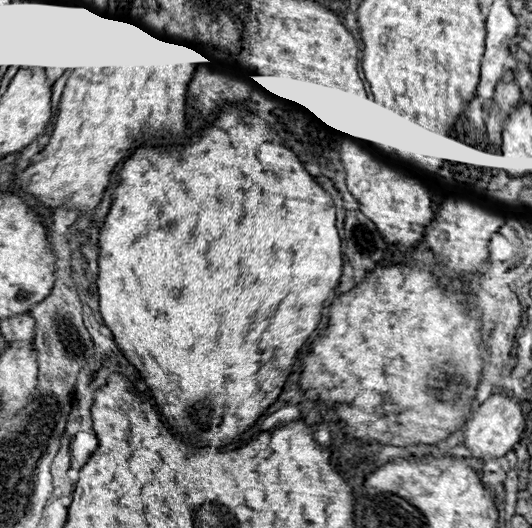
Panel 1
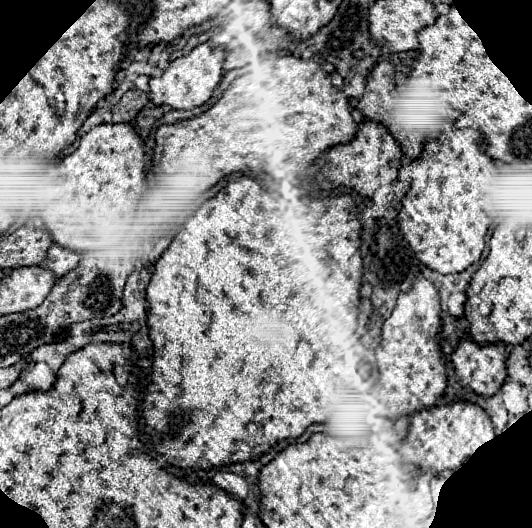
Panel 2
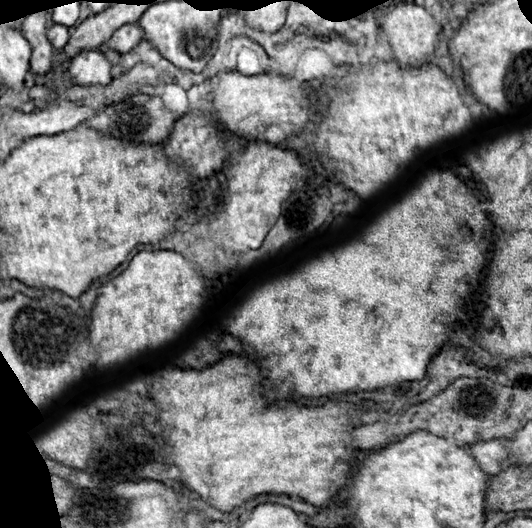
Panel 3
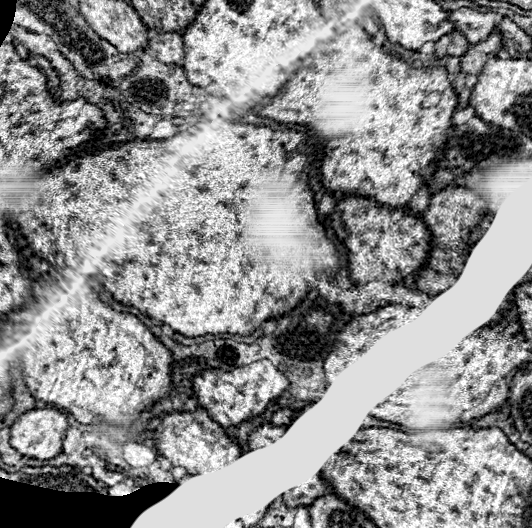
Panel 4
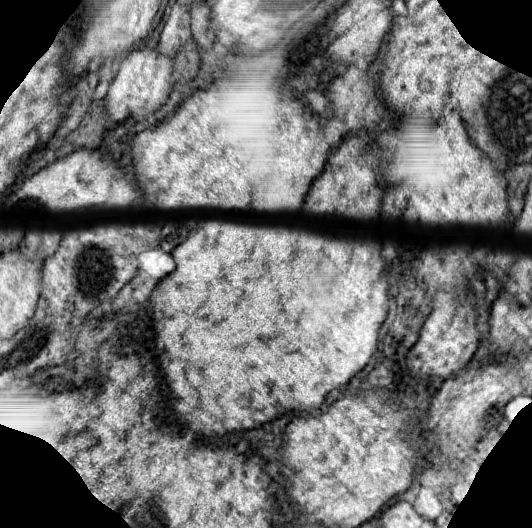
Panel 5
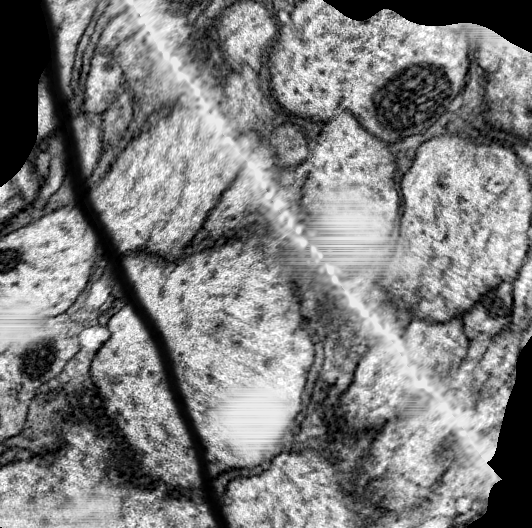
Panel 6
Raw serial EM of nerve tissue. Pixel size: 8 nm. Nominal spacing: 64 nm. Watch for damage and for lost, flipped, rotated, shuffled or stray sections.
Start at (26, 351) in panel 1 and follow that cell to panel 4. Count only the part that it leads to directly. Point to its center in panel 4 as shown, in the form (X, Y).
(117, 22)

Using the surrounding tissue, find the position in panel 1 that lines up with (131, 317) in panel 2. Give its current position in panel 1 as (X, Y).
(107, 352)

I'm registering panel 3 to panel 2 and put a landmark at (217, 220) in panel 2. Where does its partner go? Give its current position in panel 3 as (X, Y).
(312, 375)

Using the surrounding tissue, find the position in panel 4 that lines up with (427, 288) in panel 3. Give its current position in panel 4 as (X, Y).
(118, 180)

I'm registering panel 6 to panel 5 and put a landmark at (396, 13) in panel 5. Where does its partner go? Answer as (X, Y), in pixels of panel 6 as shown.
(282, 23)

